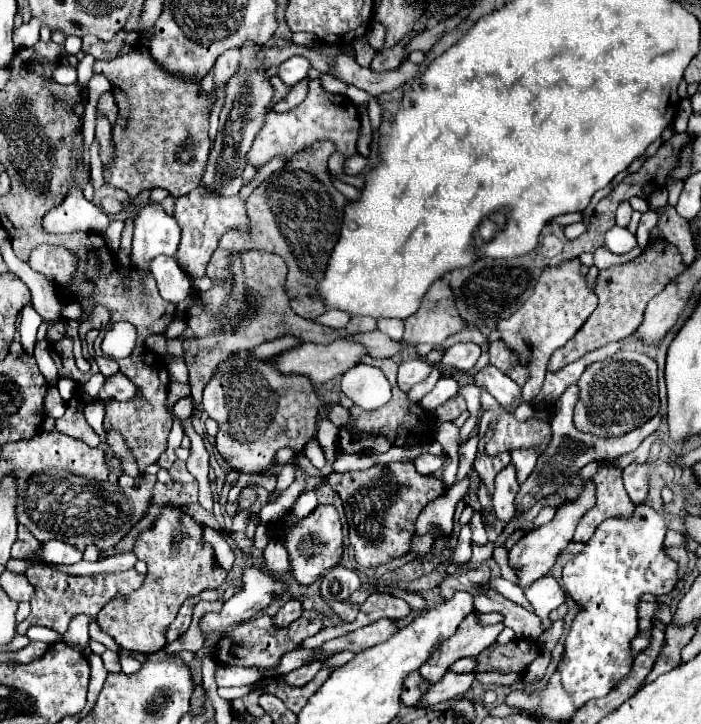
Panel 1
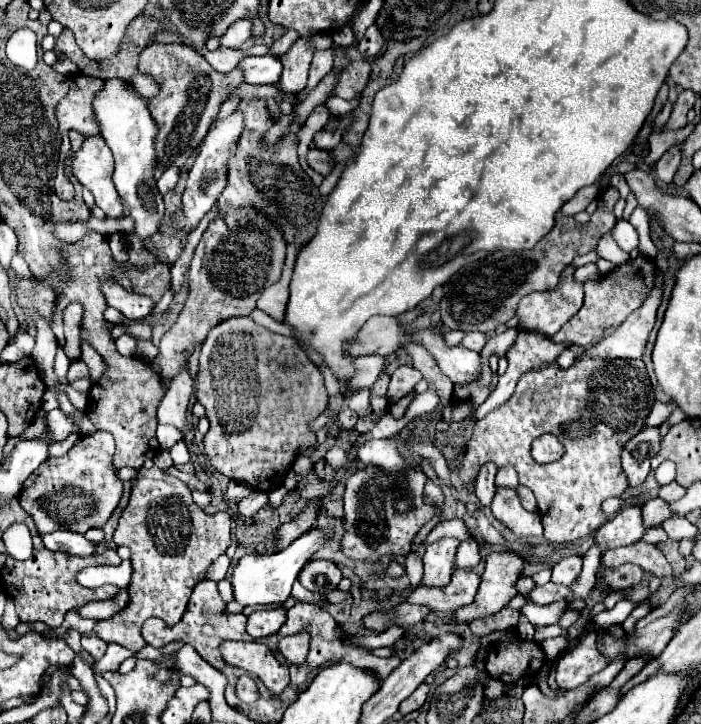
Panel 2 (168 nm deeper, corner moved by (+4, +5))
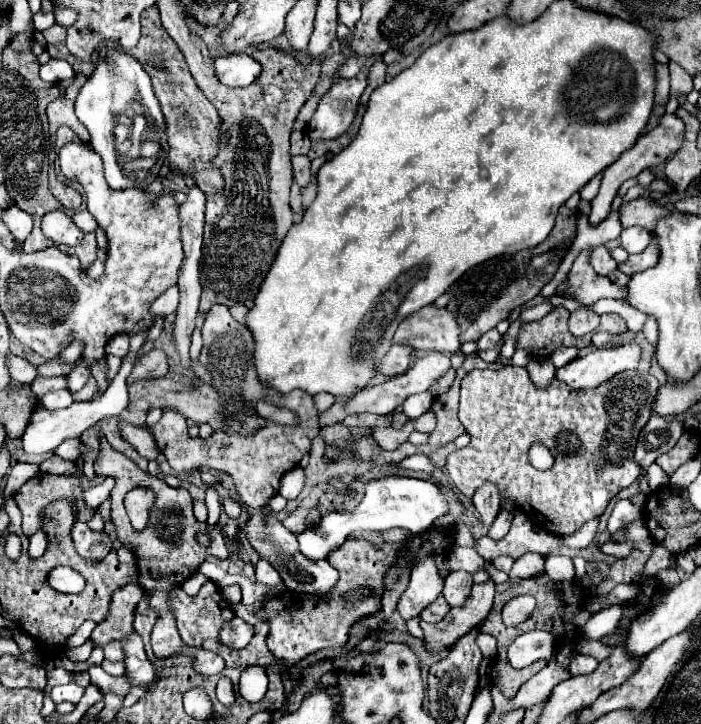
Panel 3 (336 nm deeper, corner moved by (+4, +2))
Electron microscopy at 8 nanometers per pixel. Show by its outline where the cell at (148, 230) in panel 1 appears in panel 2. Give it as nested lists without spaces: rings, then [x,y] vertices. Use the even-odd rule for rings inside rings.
[[[110,78],[104,80],[102,90],[96,92],[92,100],[94,120],[100,126],[100,136],[114,156],[114,174],[112,182],[130,210],[130,216],[136,220],[134,232],[138,236],[152,236],[160,232],[164,220],[164,202],[156,188],[156,148],[154,140],[158,126],[148,112],[148,100],[126,80]]]

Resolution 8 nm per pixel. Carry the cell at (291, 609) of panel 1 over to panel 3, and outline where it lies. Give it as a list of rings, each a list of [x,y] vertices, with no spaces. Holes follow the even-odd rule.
[[[236,617],[226,625],[226,629],[220,635],[220,641],[230,645],[232,649],[242,649],[250,643],[252,637],[254,637],[254,625],[250,625],[246,621],[242,621],[240,617]]]

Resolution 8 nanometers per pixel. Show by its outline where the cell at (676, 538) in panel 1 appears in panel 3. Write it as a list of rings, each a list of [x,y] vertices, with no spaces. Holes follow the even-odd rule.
[[[608,541],[600,547],[602,553],[606,555],[612,555],[612,557],[628,557],[632,551],[634,551],[634,543],[628,541],[628,543],[614,543],[614,541]]]

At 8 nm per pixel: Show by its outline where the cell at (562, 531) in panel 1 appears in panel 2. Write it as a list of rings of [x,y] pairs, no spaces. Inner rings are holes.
[[[492,552],[486,558],[486,568],[482,574],[480,588],[472,604],[462,606],[460,610],[446,616],[448,624],[468,624],[476,618],[486,618],[496,614],[516,596],[516,578],[522,574],[524,560],[516,554],[496,554]]]

